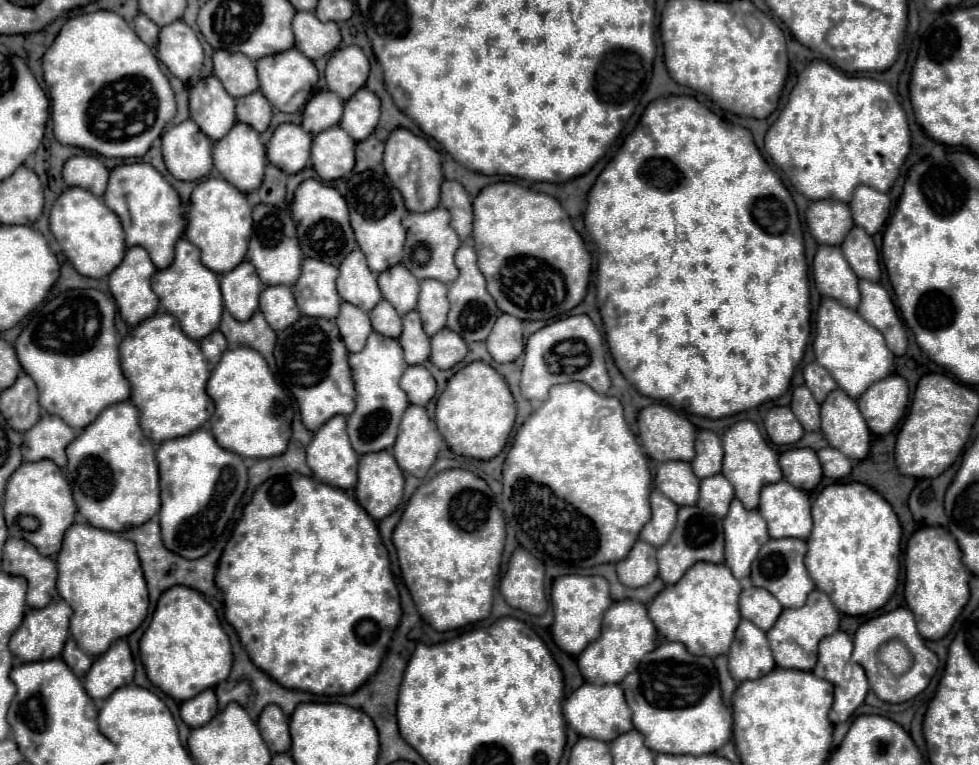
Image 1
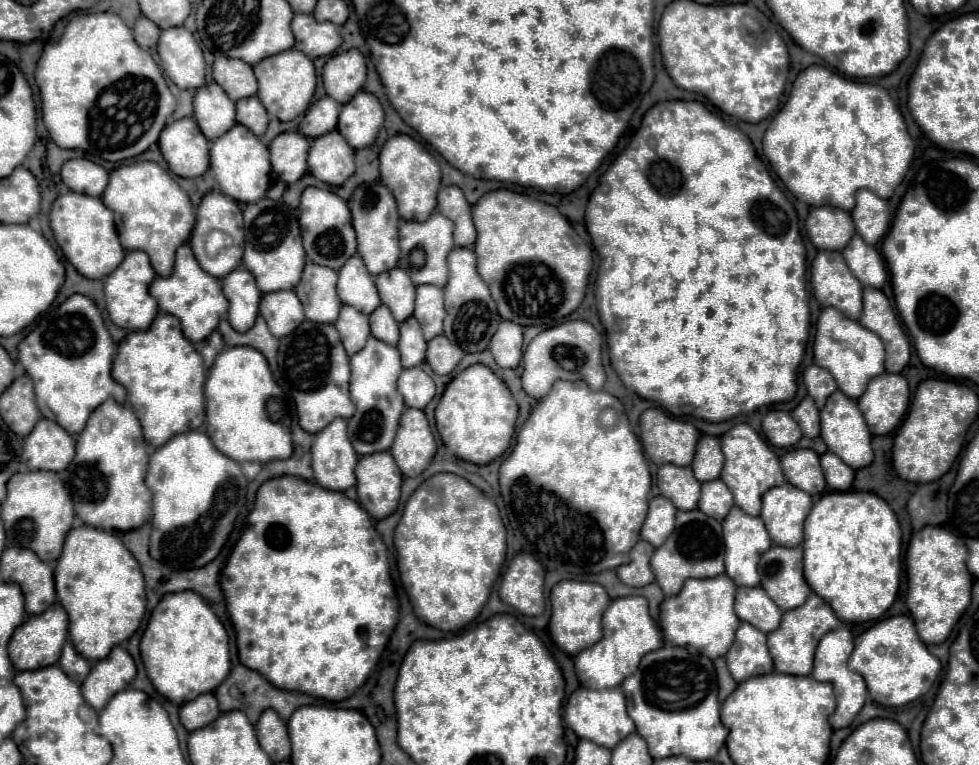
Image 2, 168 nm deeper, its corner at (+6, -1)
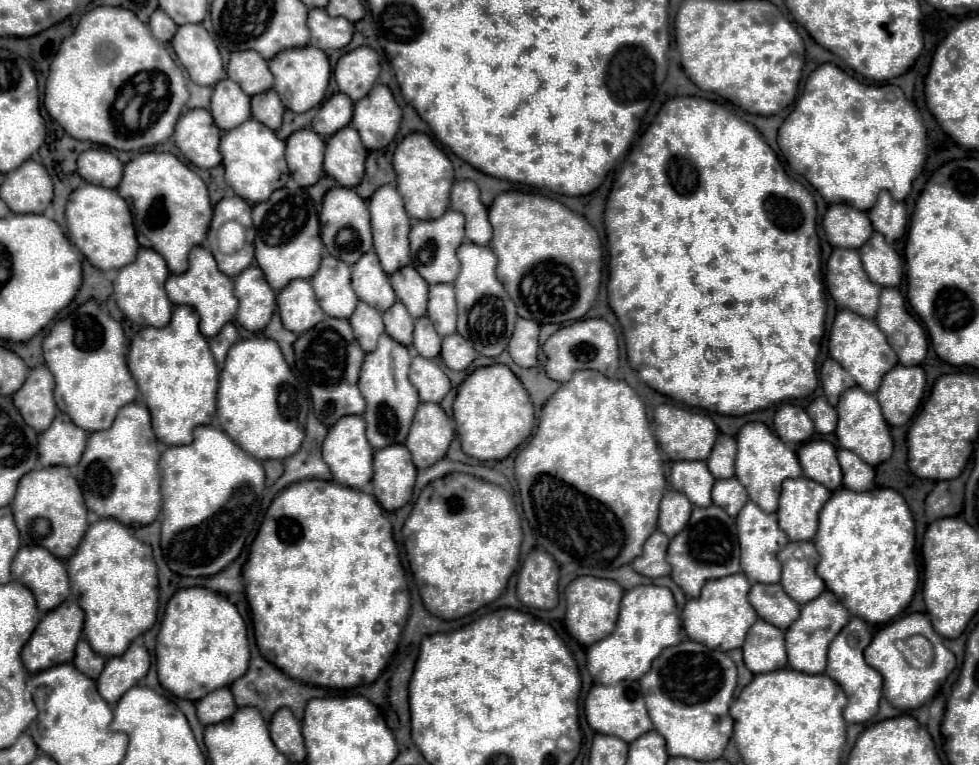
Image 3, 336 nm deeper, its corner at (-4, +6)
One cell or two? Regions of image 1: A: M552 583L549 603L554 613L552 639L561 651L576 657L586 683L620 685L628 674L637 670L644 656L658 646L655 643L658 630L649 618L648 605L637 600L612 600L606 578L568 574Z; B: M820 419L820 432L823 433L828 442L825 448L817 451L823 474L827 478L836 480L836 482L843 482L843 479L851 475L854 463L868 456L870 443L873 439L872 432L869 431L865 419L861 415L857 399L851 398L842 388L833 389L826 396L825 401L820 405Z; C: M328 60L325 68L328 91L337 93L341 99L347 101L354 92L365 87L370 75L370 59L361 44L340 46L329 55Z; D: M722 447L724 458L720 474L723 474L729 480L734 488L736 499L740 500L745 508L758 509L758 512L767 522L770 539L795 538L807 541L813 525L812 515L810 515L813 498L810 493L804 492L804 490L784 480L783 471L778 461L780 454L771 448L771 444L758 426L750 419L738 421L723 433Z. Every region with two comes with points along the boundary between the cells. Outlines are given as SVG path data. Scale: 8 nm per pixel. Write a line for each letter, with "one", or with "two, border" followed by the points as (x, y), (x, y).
A: two, border (613, 600), (603, 614), (600, 633), (577, 657)
B: two, border (827, 445), (840, 450), (854, 462)
C: one
D: two, border (783, 479), (767, 483), (760, 490), (758, 508)

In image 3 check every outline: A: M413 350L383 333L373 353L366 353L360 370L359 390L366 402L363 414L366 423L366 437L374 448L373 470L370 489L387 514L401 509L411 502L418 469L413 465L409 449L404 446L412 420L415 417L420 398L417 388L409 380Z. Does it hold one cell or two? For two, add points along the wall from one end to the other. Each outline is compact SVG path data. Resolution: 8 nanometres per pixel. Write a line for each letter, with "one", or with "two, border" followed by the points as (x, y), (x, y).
A: two, border (403, 444), (390, 444), (374, 451)

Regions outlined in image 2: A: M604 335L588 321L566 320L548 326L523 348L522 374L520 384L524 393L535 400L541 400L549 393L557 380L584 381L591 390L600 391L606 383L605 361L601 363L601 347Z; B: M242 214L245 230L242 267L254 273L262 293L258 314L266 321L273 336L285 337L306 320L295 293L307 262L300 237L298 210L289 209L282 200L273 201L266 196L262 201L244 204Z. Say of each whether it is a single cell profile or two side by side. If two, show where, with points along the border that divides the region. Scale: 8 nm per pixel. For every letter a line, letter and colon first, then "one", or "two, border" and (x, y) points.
A: one
B: two, border (294, 290), (280, 289), (262, 294)

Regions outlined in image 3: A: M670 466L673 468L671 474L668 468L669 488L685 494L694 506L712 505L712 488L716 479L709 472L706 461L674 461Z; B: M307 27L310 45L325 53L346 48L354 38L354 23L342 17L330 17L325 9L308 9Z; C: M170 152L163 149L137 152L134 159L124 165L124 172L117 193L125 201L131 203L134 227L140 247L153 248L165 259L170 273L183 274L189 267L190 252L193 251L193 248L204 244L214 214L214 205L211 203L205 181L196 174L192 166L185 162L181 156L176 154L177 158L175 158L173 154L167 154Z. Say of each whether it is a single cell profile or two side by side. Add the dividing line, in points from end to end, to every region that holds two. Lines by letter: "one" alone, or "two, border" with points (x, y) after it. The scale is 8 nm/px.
A: one
B: one
C: one

